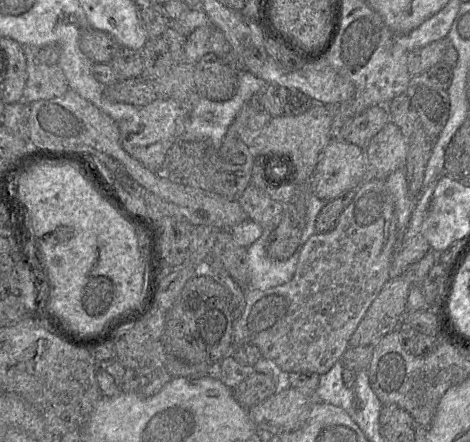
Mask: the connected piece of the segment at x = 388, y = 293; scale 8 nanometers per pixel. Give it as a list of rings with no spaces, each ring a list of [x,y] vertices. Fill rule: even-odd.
[[[429,251],[421,260],[408,267],[402,274],[390,278],[375,300],[370,305],[366,314],[349,340],[349,346],[374,346],[382,337],[393,330],[397,330],[403,323],[403,315],[406,312],[406,302],[409,291],[413,285],[421,287],[422,281],[438,260],[438,253]]]

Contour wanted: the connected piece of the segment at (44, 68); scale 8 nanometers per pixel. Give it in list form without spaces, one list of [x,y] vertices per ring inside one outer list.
[[[24,48],[27,60],[27,81],[23,89],[23,101],[33,103],[61,97],[68,90],[67,79],[57,65],[46,65],[36,58],[38,48]]]

